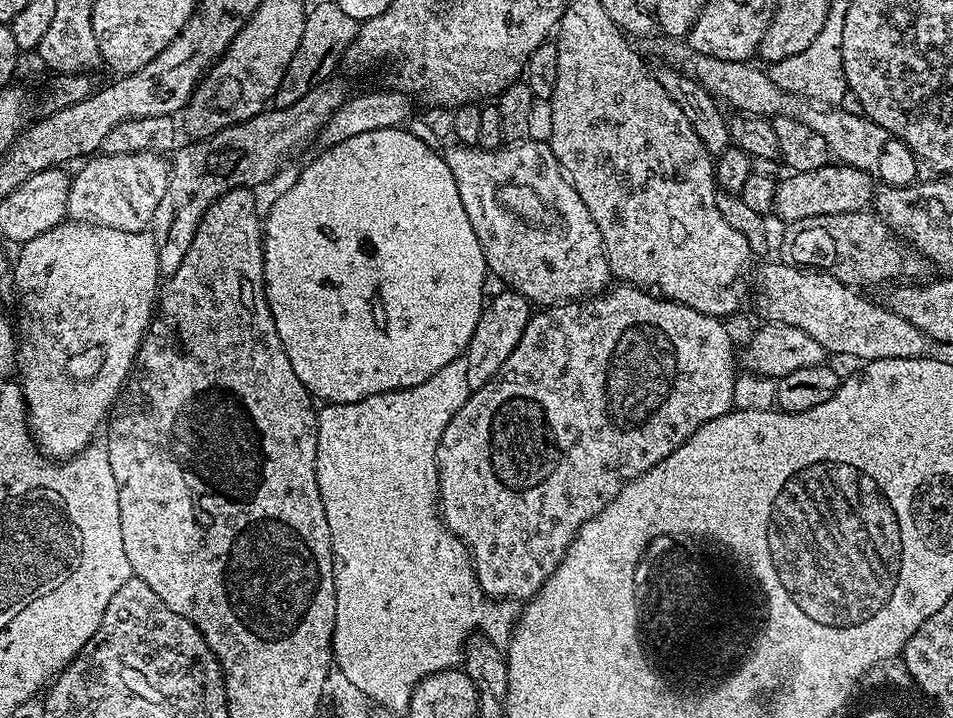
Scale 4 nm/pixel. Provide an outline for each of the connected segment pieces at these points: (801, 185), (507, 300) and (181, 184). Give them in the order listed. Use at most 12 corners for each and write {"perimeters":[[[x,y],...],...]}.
{"perimeters":[[[849,164],[776,180],[783,222],[863,212],[873,177]],[[520,292],[485,303],[462,357],[472,390],[514,354],[533,305]],[[336,78],[294,106],[177,147],[150,225],[182,266],[206,210],[255,189],[344,104]]]}

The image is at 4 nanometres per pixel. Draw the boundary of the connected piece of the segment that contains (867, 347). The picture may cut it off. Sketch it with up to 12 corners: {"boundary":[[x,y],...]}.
{"boundary":[[764,264],[771,319],[859,362],[931,357],[918,326],[828,272]]}

